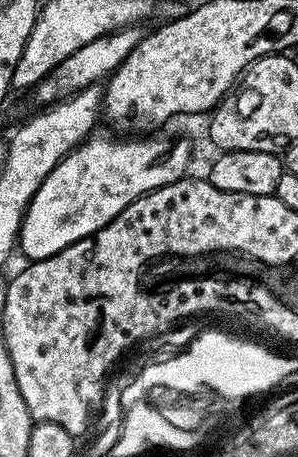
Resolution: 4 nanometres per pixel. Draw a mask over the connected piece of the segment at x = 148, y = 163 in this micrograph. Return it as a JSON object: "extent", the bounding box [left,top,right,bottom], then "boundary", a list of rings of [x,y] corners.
{"extent":[18,134,192,261],"boundary":[[[96,134],[62,158],[28,203],[18,237],[25,261],[45,260],[82,238],[93,236],[139,196],[181,179],[192,156],[187,142],[156,135],[160,134],[111,140]]]}

